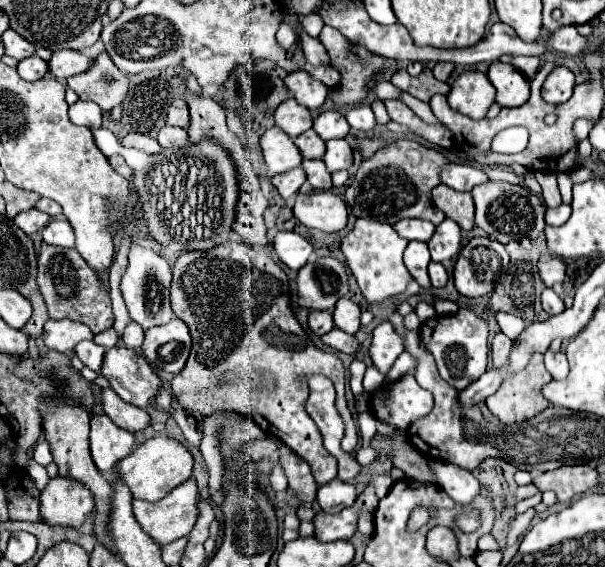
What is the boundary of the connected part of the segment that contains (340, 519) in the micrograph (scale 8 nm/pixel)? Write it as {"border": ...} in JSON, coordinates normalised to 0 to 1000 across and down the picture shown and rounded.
{"border":[[[587,887],[554,908],[527,901],[521,908],[521,947],[527,954],[557,954],[557,951],[577,951],[590,933],[590,905],[610,901],[600,898],[600,887]]]}

